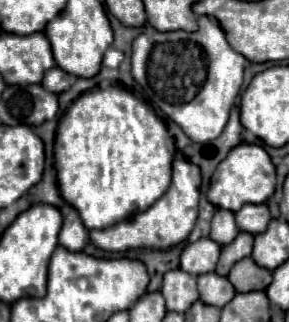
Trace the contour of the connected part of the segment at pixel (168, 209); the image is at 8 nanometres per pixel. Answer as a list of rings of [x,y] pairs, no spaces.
[[[179,156],[173,162],[173,180],[169,190],[145,212],[139,212],[133,220],[123,220],[105,230],[91,230],[91,242],[103,252],[125,252],[135,248],[149,248],[149,250],[171,250],[173,246],[187,240],[189,232],[197,220],[197,206],[199,206],[199,184],[201,174],[199,168],[189,162],[187,158]]]

